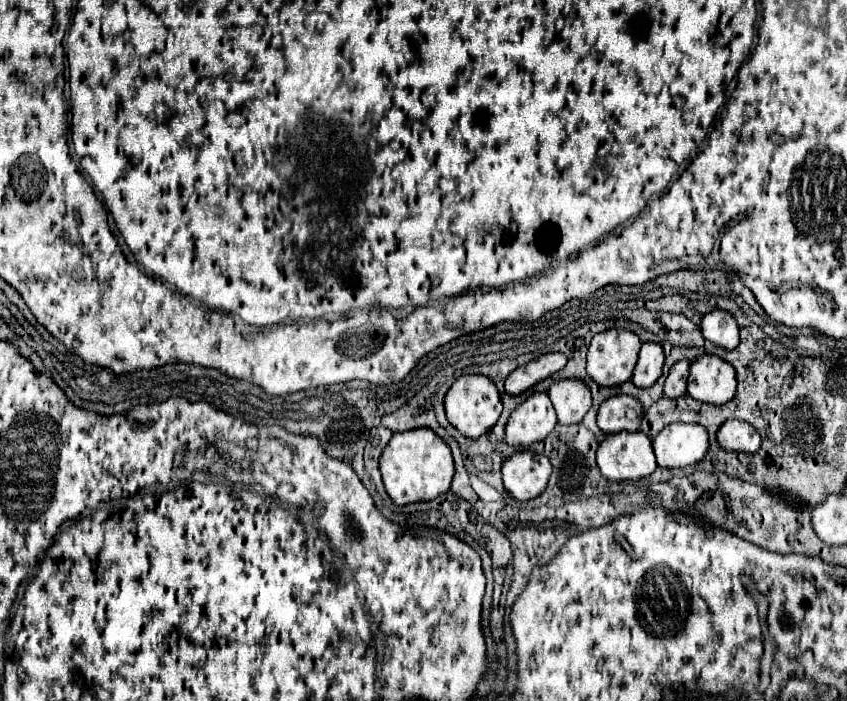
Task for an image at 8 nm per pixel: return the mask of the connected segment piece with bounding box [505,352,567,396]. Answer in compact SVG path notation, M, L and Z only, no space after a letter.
M553 352L553 354L545 354L525 366L519 366L517 370L513 370L507 380L505 380L505 392L509 396L519 396L525 390L529 390L533 384L549 378L551 374L559 372L565 366L567 358L561 352Z

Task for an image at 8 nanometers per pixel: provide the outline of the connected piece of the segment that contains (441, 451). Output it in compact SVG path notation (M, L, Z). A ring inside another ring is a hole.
M415 428L409 432L395 434L385 446L385 452L381 454L379 470L383 476L385 490L395 502L395 506L435 500L437 496L449 492L455 474L449 446L429 428Z

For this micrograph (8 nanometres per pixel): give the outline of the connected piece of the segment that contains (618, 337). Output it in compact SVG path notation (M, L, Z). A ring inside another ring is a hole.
M621 328L595 334L587 352L587 374L599 386L619 386L627 382L637 364L641 340Z

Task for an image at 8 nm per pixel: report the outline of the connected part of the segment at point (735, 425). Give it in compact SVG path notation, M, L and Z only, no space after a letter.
M727 420L717 432L717 440L721 448L733 452L755 454L761 448L759 432L749 422L741 422L741 420Z

